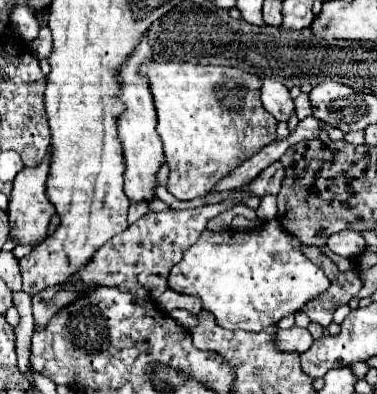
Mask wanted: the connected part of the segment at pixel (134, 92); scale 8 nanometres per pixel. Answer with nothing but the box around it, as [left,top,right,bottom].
[118,36,164,202]

